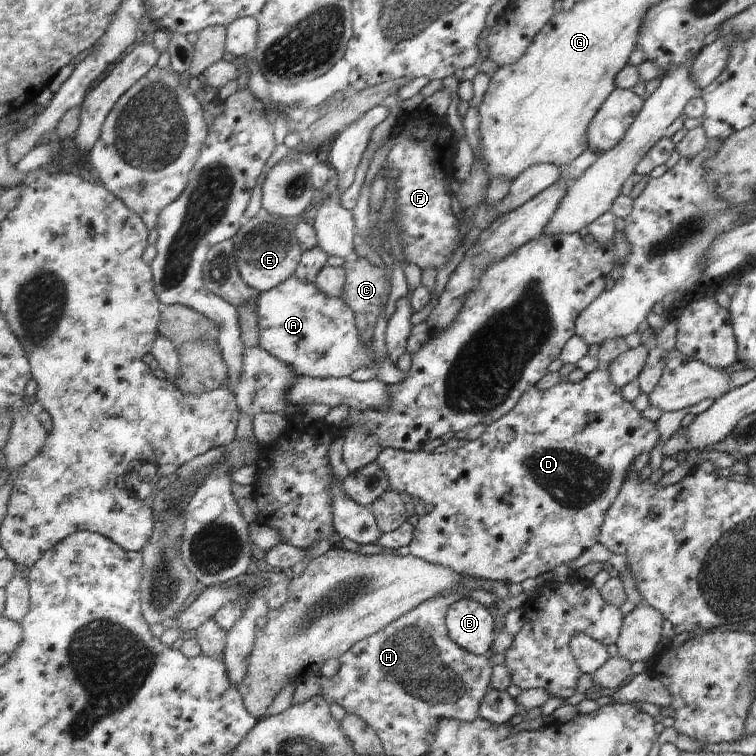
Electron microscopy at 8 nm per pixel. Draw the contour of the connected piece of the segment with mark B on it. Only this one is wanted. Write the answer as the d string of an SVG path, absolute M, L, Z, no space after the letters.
M460 598L447 616L452 640L475 655L487 655L496 642L496 622L484 603Z

